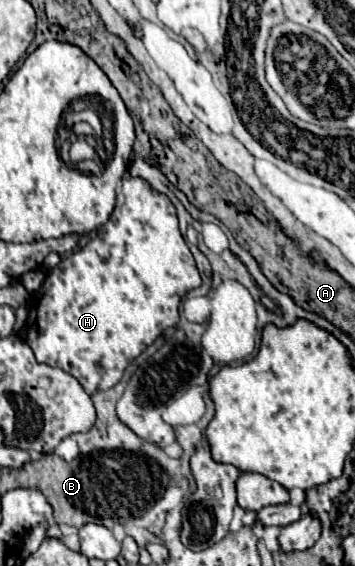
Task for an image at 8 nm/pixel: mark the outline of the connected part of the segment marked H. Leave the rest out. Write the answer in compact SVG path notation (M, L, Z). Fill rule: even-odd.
M124 178L122 180L122 186L116 194L116 208L112 212L112 216L108 218L108 222L104 226L98 228L96 232L96 238L86 244L82 250L74 252L72 256L66 256L60 260L60 264L56 268L52 268L52 272L46 276L46 280L42 282L40 286L40 298L38 298L38 304L36 304L36 322L30 324L28 332L26 332L26 342L30 344L30 348L34 350L36 354L36 360L42 362L42 364L48 364L48 366L54 366L54 368L60 368L68 374L72 374L80 384L82 388L88 392L88 394L94 394L96 390L108 390L112 388L114 384L120 382L126 366L138 358L166 328L172 328L178 324L178 304L180 304L180 298L190 290L190 288L198 288L202 282L200 282L200 274L196 270L196 264L194 264L194 258L192 258L192 252L188 250L180 230L178 230L178 218L174 214L174 206L172 202L164 196L164 194L158 194L150 188L150 184L142 178Z

